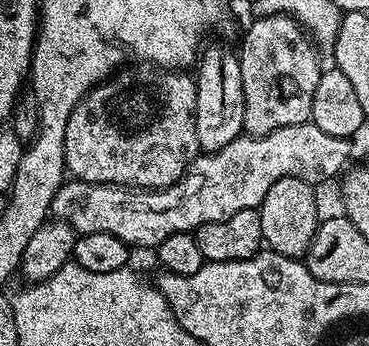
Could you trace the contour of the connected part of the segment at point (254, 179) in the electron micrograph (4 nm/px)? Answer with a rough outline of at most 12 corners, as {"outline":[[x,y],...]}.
{"outline":[[310,122],[196,156],[168,188],[68,179],[51,216],[155,250],[348,167]]}

